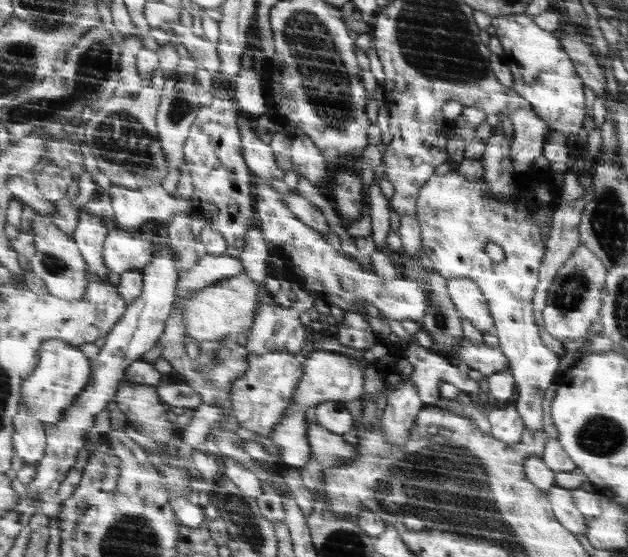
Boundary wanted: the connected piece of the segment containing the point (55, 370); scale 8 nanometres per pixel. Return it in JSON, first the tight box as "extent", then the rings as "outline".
{"extent":[22,339,93,425],"outline":[[[52,339],[43,344],[38,368],[23,384],[22,408],[37,416],[46,425],[56,425],[67,416],[71,406],[91,384],[93,366],[91,358],[81,349],[62,339]]]}

